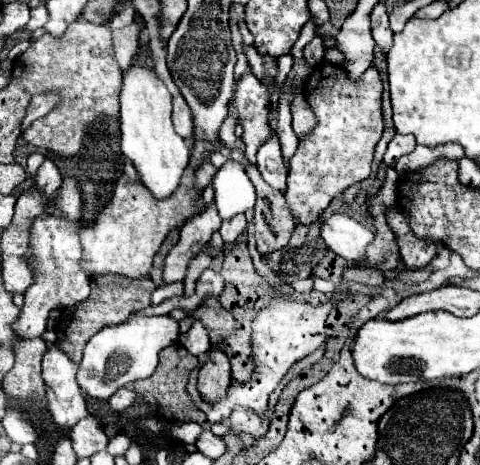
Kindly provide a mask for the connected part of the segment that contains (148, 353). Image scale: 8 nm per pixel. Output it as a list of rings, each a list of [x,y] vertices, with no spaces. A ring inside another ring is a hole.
[[[132,315],[126,323],[104,327],[84,347],[84,357],[78,367],[76,381],[80,389],[94,399],[110,399],[120,387],[150,377],[158,365],[158,353],[176,343],[180,327],[168,315],[164,317],[138,317]]]

